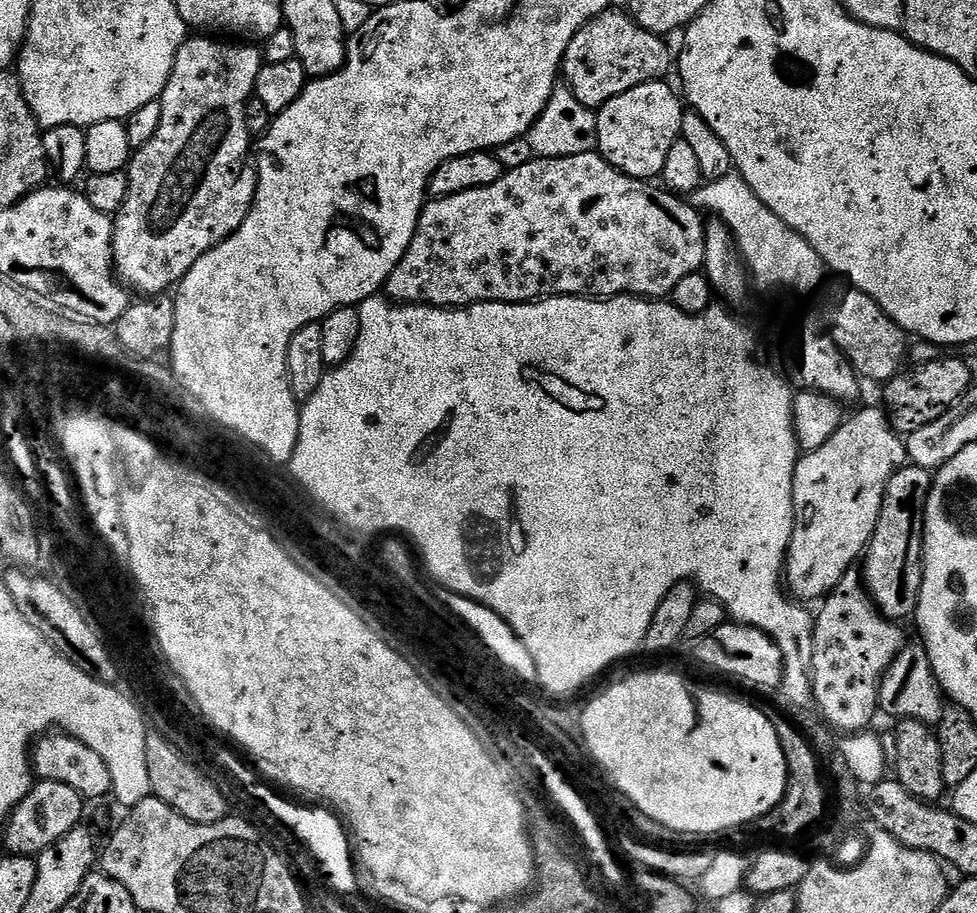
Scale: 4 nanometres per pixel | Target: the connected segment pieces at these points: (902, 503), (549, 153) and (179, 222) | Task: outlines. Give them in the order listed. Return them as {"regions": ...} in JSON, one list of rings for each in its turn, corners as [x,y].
{"regions":[[[[905,466],[899,468],[886,486],[878,526],[874,530],[871,542],[862,557],[862,575],[864,586],[872,601],[879,608],[881,616],[888,620],[904,622],[904,619],[915,617],[916,607],[922,594],[924,581],[924,502],[932,488],[933,473],[926,468]]],[[[558,84],[551,94],[546,110],[539,116],[538,122],[526,135],[504,143],[495,149],[494,154],[507,170],[528,165],[542,158],[573,157],[577,154],[590,153],[597,149],[596,112],[584,106],[565,84]]],[[[204,34],[185,39],[178,50],[170,78],[159,98],[162,122],[154,138],[132,153],[126,169],[130,190],[126,190],[126,202],[112,225],[114,271],[133,293],[140,292],[136,294],[147,298],[175,289],[198,258],[233,236],[248,217],[256,197],[257,173],[253,165],[251,168],[244,161],[250,141],[248,106],[264,65],[259,47],[248,42],[225,42]]]]}

